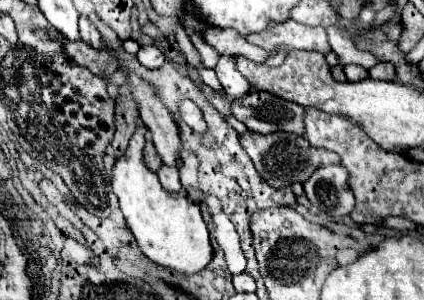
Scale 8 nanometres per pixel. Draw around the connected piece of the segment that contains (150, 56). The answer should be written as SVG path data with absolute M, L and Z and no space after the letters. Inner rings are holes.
M155 44L141 46L141 50L137 52L137 60L139 60L145 68L161 68L161 66L165 64L165 56L163 56L163 52L161 52Z

